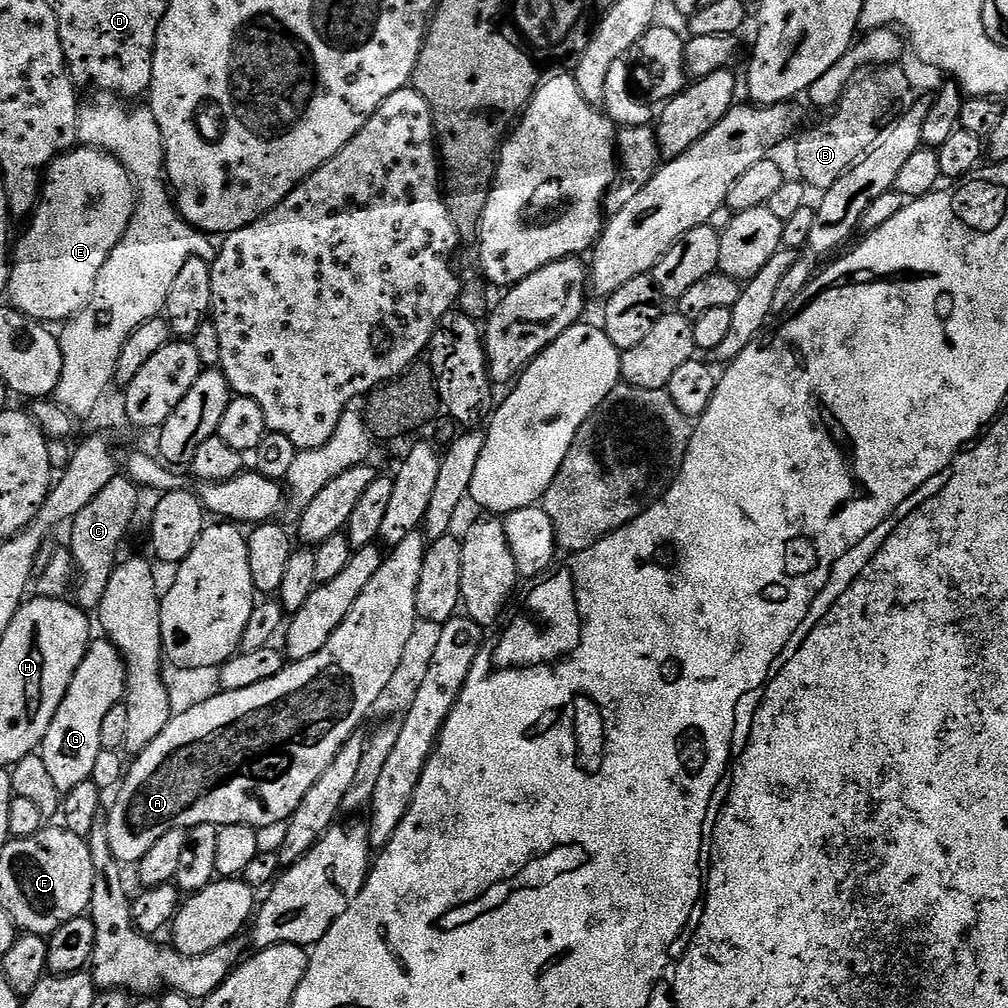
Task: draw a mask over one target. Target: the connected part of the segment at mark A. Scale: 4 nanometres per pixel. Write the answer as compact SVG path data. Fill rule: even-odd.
M419 531L410 533L401 544L395 545L385 555L378 574L374 574L374 578L370 578L370 586L366 586L366 590L362 590L358 602L354 602L350 614L346 614L342 626L338 626L338 630L334 630L330 642L326 642L326 646L322 646L322 650L318 650L318 654L305 660L293 660L285 663L284 669L278 674L274 674L274 678L266 678L266 682L254 682L254 686L246 686L246 690L230 690L229 692L221 690L208 702L194 706L186 713L173 715L166 730L162 730L162 734L158 734L158 738L154 738L154 742L150 742L140 751L133 759L136 760L133 764L131 761L130 767L115 793L116 801L113 802L112 809L107 809L110 850L114 850L114 858L120 861L121 865L135 865L148 853L150 846L154 846L154 842L158 842L158 838L162 838L162 834L175 828L190 830L199 824L217 826L249 824L252 828L257 829L262 826L274 826L274 822L287 822L290 819L298 802L302 802L302 798L306 798L306 790L310 790L310 786L314 786L314 782L318 782L318 778L322 778L322 774L326 774L326 766L330 766L330 762L334 762L338 750L342 750L342 746L351 738L353 732L361 727L360 723L367 718L368 711L379 702L380 695L387 690L388 683L395 678L396 671L399 670L400 663L403 662L404 655L408 652L408 643L411 642L412 635L416 632L416 624L418 625L416 599L418 598L418 584L422 578L425 551L426 540Z

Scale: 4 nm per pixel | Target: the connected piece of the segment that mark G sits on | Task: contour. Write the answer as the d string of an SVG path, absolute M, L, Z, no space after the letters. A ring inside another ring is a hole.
M93 639L88 646L86 658L82 658L82 666L78 666L78 670L66 690L66 698L62 698L62 706L58 706L58 710L50 722L50 730L46 730L44 735L42 755L46 762L46 771L54 778L54 786L58 786L58 790L62 794L67 794L70 790L74 790L74 786L92 779L94 762L102 748L102 722L106 718L107 712L115 704L121 703L125 699L127 686L128 667L124 665L123 654L109 639Z

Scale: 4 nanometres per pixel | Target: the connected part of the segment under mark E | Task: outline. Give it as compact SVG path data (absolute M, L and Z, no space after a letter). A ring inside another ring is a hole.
M77 146L56 159L48 167L40 190L40 202L27 221L28 229L17 244L15 241L10 256L6 295L12 299L9 300L11 307L41 322L67 322L79 314L94 294L98 270L106 266L106 258L110 258L114 246L122 242L137 203L138 193L132 175L110 153L101 152L99 148Z

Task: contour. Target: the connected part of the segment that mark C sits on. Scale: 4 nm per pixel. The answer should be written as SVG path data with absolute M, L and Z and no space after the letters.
M118 474L106 487L98 493L98 498L90 502L70 522L72 528L72 542L70 549L76 563L78 579L74 587L74 600L85 610L99 609L102 594L106 594L106 586L116 568L120 547L132 528L132 519L140 508L141 489L127 475Z

